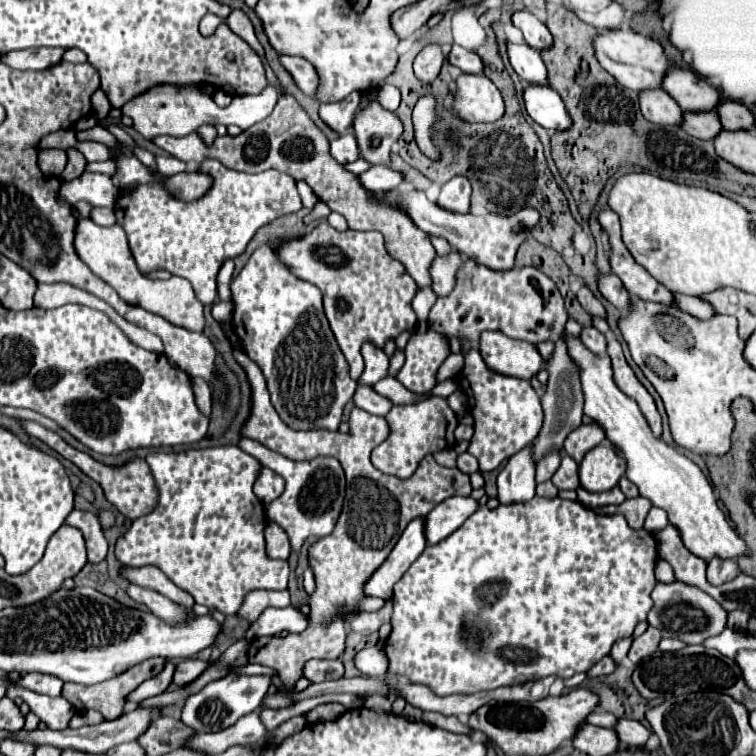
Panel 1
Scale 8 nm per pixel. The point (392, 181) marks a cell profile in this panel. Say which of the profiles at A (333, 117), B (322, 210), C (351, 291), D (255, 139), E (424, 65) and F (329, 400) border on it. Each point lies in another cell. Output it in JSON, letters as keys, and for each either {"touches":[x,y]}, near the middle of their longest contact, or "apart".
{"A":"apart","B":"apart","C":"apart","D":{"touches":[369,188]},"E":"apart","F":"apart"}

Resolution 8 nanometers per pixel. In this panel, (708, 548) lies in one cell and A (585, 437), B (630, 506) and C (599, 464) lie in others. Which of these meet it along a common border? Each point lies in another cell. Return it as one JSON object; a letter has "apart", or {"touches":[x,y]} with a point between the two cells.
{"A":{"touches":[603,430]},"B":{"touches":[647,499]},"C":{"touches":[625,463]}}

